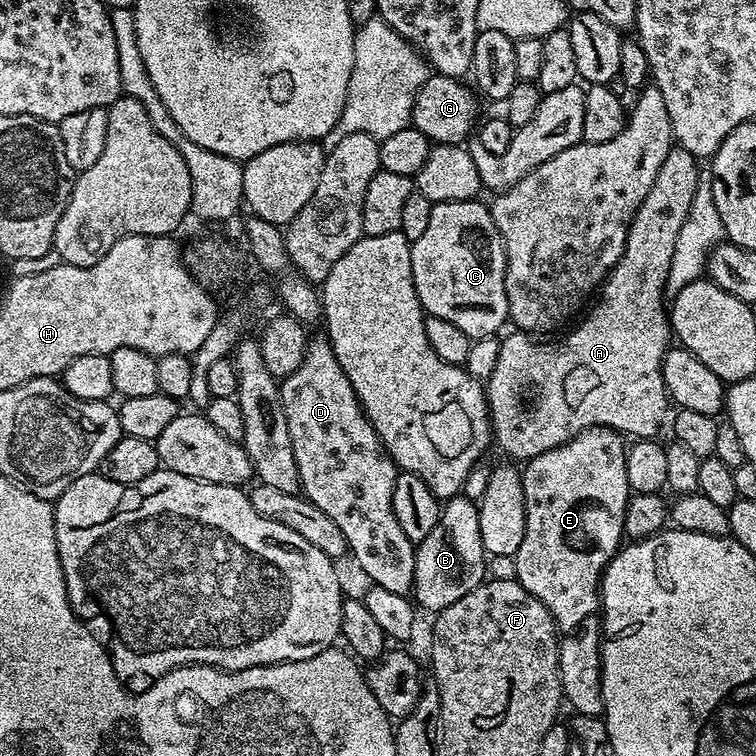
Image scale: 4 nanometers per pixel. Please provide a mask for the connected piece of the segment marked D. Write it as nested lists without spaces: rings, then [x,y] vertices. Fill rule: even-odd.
[[[313,335],[309,339],[302,366],[298,366],[298,370],[294,370],[294,374],[285,380],[279,381],[279,386],[282,410],[286,410],[286,426],[290,430],[290,442],[298,462],[302,494],[311,504],[318,506],[322,514],[330,514],[330,518],[334,518],[338,530],[342,530],[346,538],[351,559],[356,559],[357,566],[372,579],[371,583],[375,587],[408,596],[414,582],[416,548],[413,540],[406,538],[402,526],[398,526],[398,518],[392,512],[398,469],[384,451],[374,426],[364,416],[362,406],[354,394],[354,386],[338,362],[327,335]]]

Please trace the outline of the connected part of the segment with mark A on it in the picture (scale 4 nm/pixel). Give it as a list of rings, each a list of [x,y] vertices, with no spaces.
[[[673,146],[668,151],[666,162],[662,162],[662,166],[658,166],[658,178],[654,178],[654,186],[650,186],[650,194],[646,194],[642,206],[638,206],[638,210],[634,214],[632,225],[626,238],[626,250],[622,250],[622,258],[618,258],[618,262],[612,267],[612,272],[608,279],[604,281],[599,289],[598,297],[600,296],[600,301],[596,305],[593,303],[587,309],[587,312],[589,311],[588,317],[565,340],[552,340],[549,344],[535,344],[532,341],[535,339],[529,333],[519,330],[512,330],[508,337],[503,337],[500,340],[498,362],[494,365],[494,374],[490,374],[490,378],[486,381],[486,395],[488,398],[490,436],[494,444],[497,444],[508,455],[505,457],[511,458],[516,462],[527,462],[534,459],[538,454],[546,454],[550,450],[562,446],[566,441],[575,438],[579,432],[585,432],[587,428],[613,428],[614,431],[628,438],[652,438],[657,435],[656,431],[663,424],[665,427],[666,421],[670,416],[670,411],[668,412],[670,401],[660,367],[664,361],[664,355],[668,353],[670,341],[673,339],[674,333],[670,323],[670,312],[666,307],[664,287],[666,286],[666,274],[670,274],[670,262],[674,258],[674,245],[678,243],[678,230],[682,230],[682,222],[686,222],[686,214],[690,214],[690,202],[694,202],[694,190],[698,190],[698,178],[702,168],[701,165],[698,166],[696,164],[699,164],[697,157],[691,156],[682,147]]]

